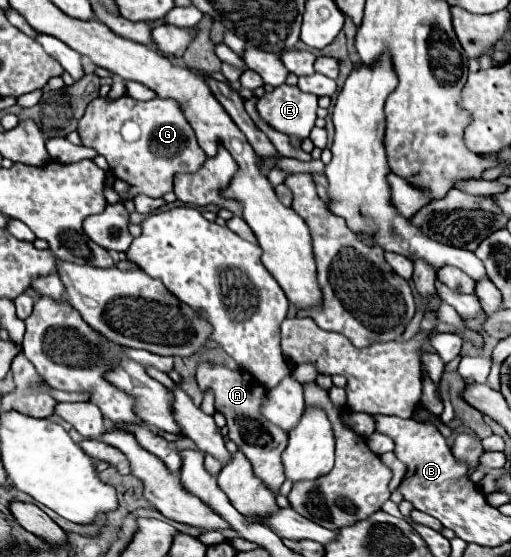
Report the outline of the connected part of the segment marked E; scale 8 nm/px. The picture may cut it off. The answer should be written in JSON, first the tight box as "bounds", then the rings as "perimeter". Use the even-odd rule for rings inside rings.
{"bounds":[257,84,317,142],"perimeter":[[[283,84],[257,100],[257,112],[261,120],[277,132],[303,142],[317,120],[317,96],[305,94],[297,86]]]}

